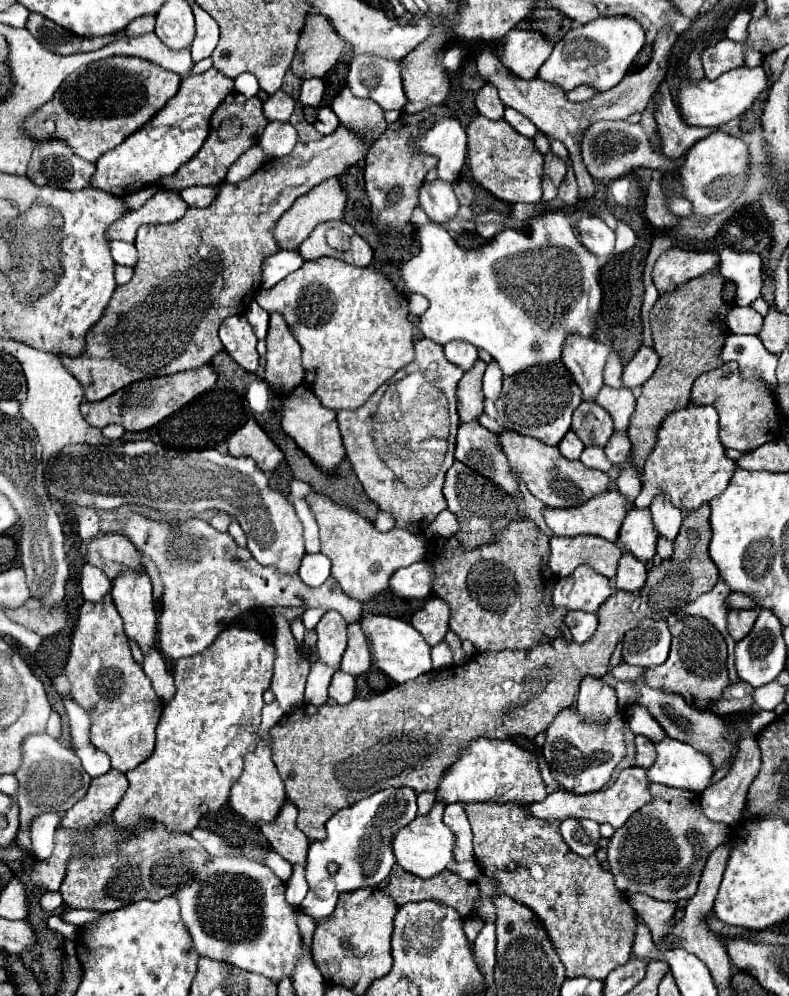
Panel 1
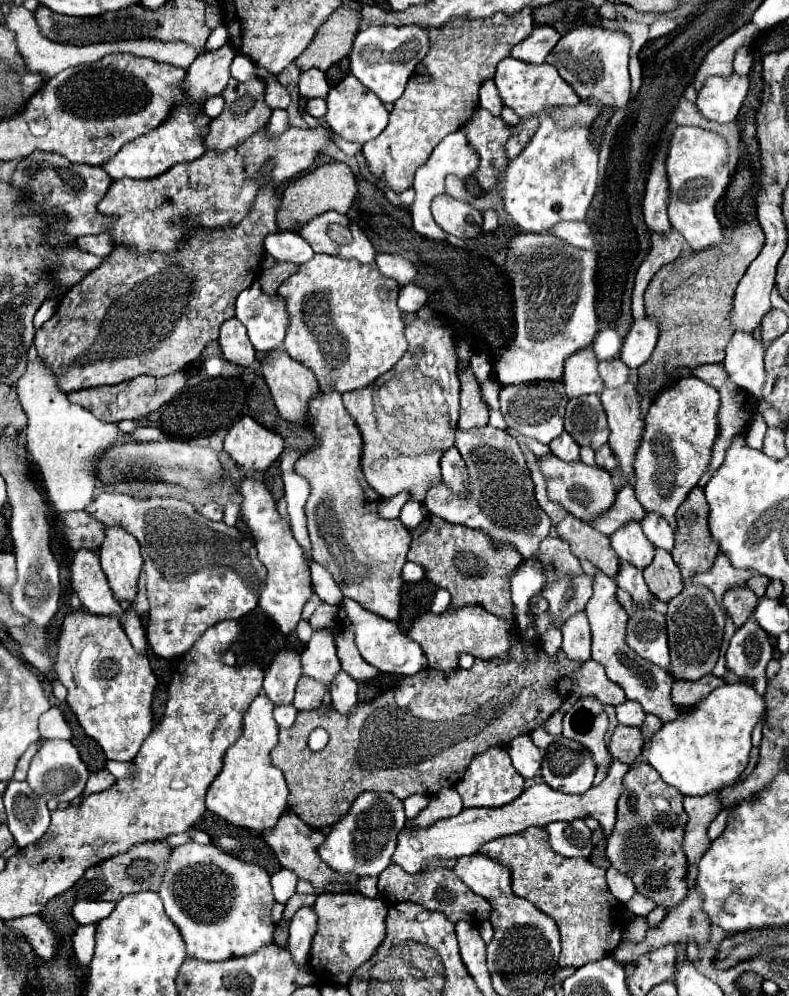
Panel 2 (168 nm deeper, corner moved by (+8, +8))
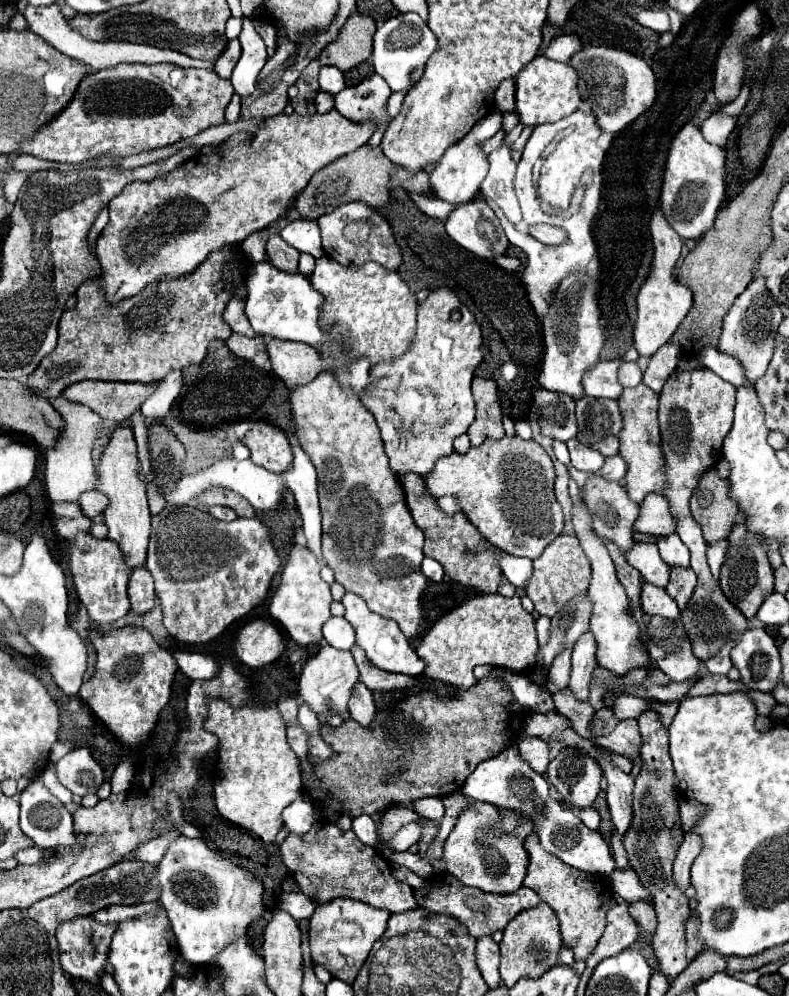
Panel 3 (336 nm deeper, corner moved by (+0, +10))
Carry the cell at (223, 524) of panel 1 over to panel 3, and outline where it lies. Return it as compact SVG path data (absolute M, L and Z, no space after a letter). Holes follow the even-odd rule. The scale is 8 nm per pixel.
M211 506L211 508L209 508L209 514L215 516L217 520L225 520L225 522L237 518L237 514L235 514L231 508L227 508L227 506Z

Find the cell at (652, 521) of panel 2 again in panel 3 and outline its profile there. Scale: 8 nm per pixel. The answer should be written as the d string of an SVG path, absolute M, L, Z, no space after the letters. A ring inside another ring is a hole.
M677 534L659 538L657 546L659 546L661 558L669 566L689 566L689 550L687 550L687 546L681 542L681 538Z

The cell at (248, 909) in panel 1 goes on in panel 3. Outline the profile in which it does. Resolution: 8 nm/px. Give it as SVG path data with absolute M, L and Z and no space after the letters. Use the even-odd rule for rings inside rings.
M181 836L171 844L157 868L163 886L159 900L167 908L181 956L191 964L211 964L235 936L243 936L243 932L265 914L265 888L261 880L231 860L221 858L203 840Z

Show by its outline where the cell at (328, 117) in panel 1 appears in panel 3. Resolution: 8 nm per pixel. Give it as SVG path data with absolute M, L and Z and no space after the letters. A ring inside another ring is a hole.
M319 92L315 96L315 108L319 114L327 114L333 110L333 96L327 94L327 92Z

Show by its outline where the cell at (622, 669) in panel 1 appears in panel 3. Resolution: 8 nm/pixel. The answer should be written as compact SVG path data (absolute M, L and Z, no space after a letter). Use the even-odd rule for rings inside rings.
M583 502L579 506L573 506L573 526L593 570L591 586L587 590L587 594L593 600L593 614L591 614L589 630L595 634L595 640L597 640L599 666L615 672L617 676L623 676L631 668L637 668L637 666L653 672L649 652L647 648L643 648L643 642L639 640L639 624L635 624L635 618L631 616L631 612L627 612L627 608L631 608L631 600L627 600L627 594L623 592L623 584L619 584L619 578L615 576L615 566L613 566L613 560L607 548L603 546L603 540L591 528L591 516Z

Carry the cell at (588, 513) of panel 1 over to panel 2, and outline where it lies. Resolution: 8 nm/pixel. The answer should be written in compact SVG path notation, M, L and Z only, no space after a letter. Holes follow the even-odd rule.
M631 484L623 486L617 492L617 502L615 506L609 510L609 514L605 514L603 518L591 522L591 526L595 530L599 530L605 536L611 536L613 532L617 532L619 528L623 528L629 522L641 522L647 516L647 510L643 506L639 506L639 500L635 498L635 490Z

